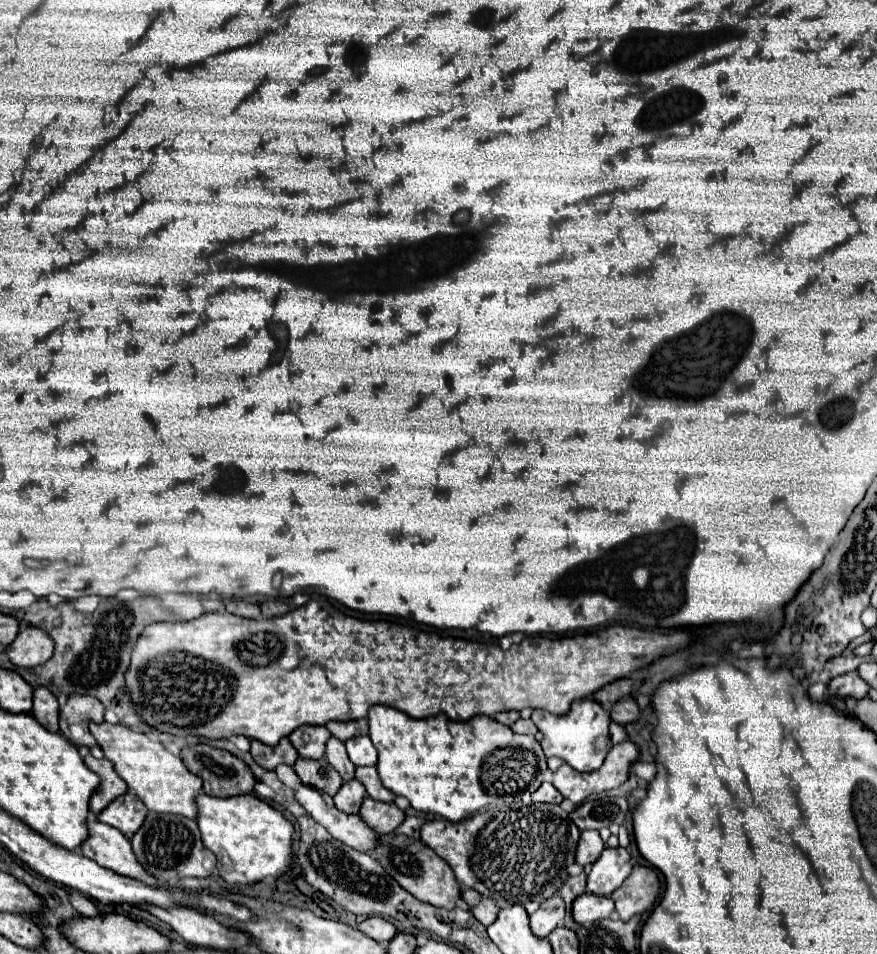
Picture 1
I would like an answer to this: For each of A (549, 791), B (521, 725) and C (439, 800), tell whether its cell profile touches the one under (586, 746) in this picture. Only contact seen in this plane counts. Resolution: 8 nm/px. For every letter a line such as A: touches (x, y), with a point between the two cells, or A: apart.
A: apart
B: touches (534, 724)
C: touches (543, 751)

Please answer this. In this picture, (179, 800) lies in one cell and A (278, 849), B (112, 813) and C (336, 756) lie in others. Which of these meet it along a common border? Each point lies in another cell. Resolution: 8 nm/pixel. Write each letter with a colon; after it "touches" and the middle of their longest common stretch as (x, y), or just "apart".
A: touches (197, 805)
B: touches (140, 799)
C: apart

